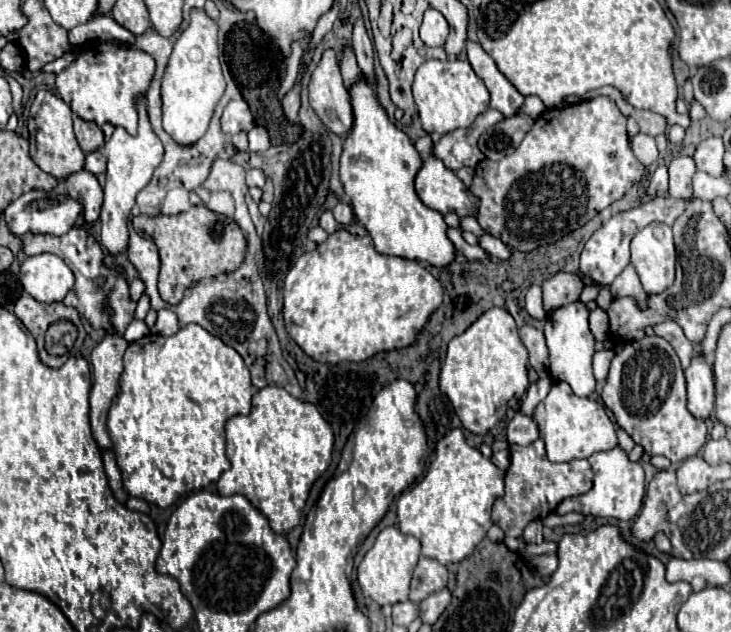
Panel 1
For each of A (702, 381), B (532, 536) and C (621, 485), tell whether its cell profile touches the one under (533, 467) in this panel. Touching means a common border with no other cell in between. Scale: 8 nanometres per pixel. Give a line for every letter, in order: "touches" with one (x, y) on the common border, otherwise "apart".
A: apart
B: touches (524, 528)
C: touches (585, 492)

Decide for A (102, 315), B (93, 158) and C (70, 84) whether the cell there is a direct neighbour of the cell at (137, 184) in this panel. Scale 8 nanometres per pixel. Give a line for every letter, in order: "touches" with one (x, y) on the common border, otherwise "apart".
A: touches (100, 244)
B: touches (106, 160)
C: touches (137, 116)

